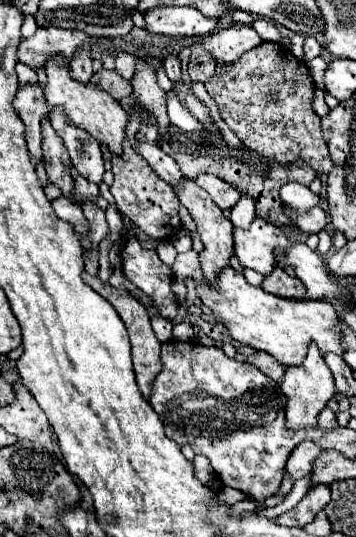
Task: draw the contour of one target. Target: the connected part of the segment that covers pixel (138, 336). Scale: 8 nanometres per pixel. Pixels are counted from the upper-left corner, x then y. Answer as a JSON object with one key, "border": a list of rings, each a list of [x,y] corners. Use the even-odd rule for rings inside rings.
{"border":[[[82,275],[84,277],[84,283],[88,287],[92,287],[98,295],[102,295],[114,309],[116,313],[122,317],[126,329],[128,329],[128,335],[130,335],[130,343],[132,343],[132,361],[134,361],[134,373],[136,373],[136,381],[138,381],[138,387],[142,391],[142,395],[148,397],[152,395],[152,383],[156,379],[156,375],[162,371],[162,361],[160,361],[160,341],[156,339],[154,331],[152,331],[152,325],[150,325],[150,319],[148,319],[148,313],[146,309],[132,297],[128,295],[126,291],[122,289],[114,289],[112,285],[106,285],[102,283],[98,277],[90,277],[90,275]]]}

